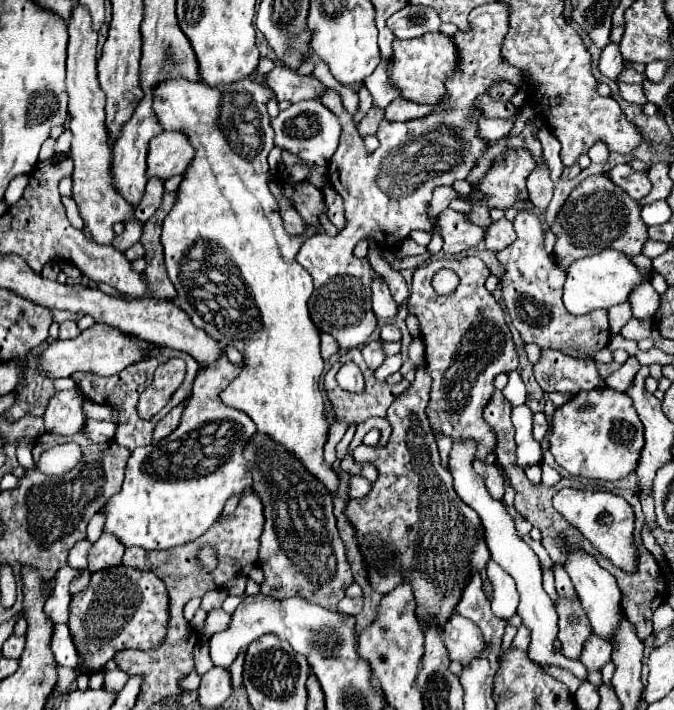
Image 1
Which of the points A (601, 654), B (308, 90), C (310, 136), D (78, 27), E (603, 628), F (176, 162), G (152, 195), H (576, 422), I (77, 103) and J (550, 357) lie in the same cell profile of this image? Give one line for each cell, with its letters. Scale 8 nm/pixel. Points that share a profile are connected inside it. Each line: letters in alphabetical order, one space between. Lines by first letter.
A
B
C
D I
E
F
G
H
J

